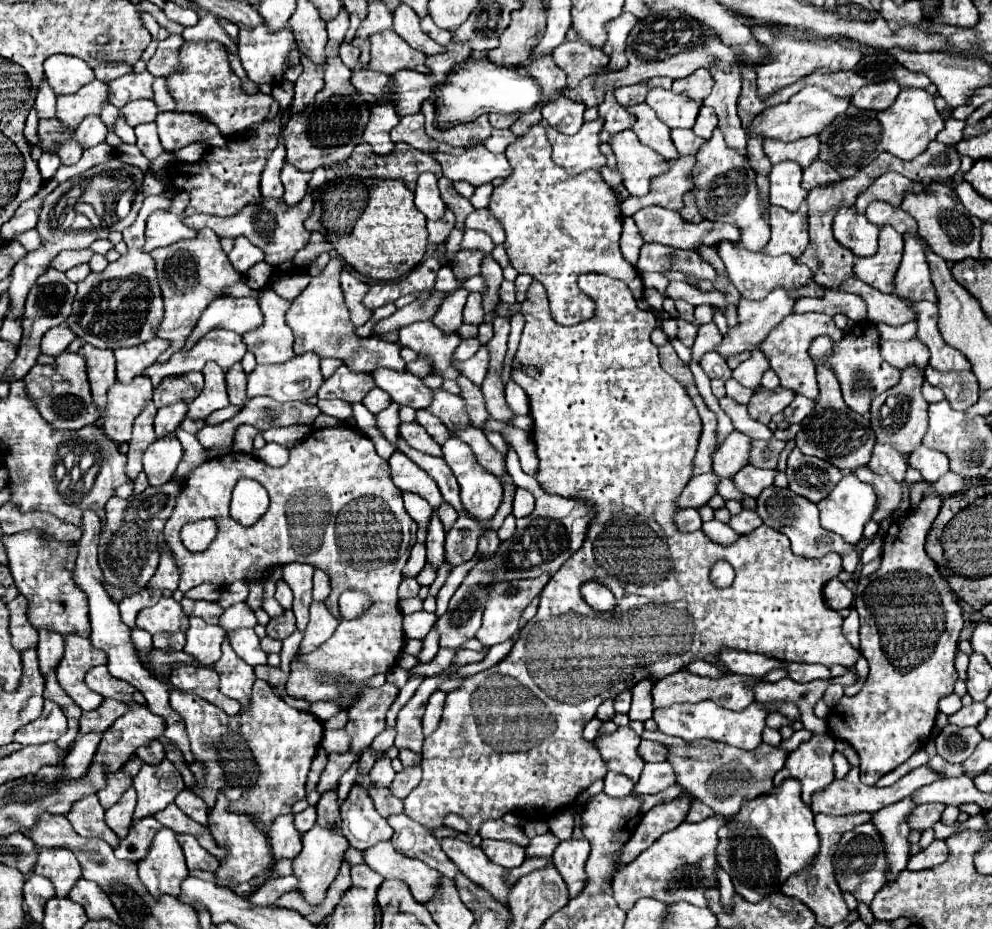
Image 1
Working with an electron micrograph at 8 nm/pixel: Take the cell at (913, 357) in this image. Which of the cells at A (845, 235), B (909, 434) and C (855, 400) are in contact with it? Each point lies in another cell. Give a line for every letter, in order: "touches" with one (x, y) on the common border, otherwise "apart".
A: apart
B: touches (914, 367)
C: touches (886, 360)

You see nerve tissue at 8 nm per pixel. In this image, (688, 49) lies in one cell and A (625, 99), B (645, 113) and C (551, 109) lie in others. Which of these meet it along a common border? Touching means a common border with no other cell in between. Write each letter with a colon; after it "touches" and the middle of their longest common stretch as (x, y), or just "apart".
A: touches (645, 81)
B: apart
C: touches (574, 99)

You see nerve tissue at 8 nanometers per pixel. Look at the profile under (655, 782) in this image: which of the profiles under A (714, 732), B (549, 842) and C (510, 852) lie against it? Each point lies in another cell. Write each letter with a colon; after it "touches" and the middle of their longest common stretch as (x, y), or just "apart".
A: apart
B: apart
C: apart

